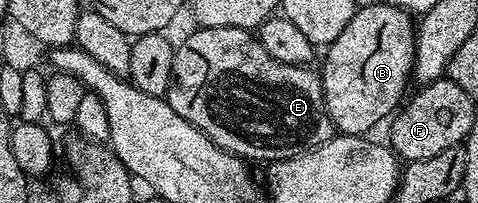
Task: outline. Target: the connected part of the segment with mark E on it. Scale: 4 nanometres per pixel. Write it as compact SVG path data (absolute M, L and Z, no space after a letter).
M198 27L196 31L191 33L182 44L178 43L173 53L173 81L169 83L167 99L171 110L175 110L175 114L179 114L179 118L191 122L191 126L195 126L203 134L207 134L207 138L211 138L214 144L218 144L226 152L232 152L234 156L242 157L249 162L254 162L253 160L265 160L264 162L286 160L317 148L335 135L333 123L327 114L321 77L312 67L304 64L288 64L271 58L271 54L267 54L267 50L263 50L261 41L257 39L256 35L243 28Z

